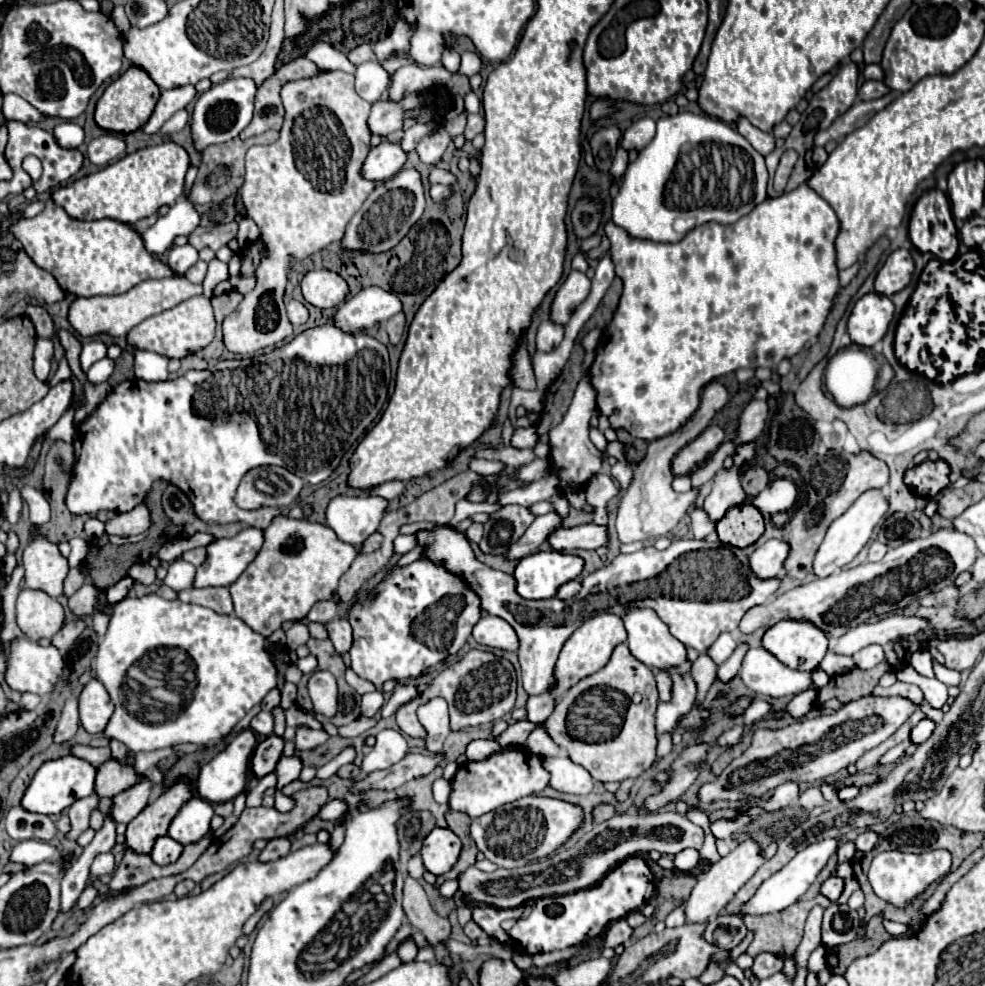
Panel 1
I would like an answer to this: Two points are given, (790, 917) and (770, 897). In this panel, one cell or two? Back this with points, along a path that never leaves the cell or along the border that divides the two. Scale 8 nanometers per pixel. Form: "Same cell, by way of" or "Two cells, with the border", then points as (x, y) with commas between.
Two cells, with the border (741, 916), (774, 914), (785, 910), (785, 908), (790, 908), (800, 900)

